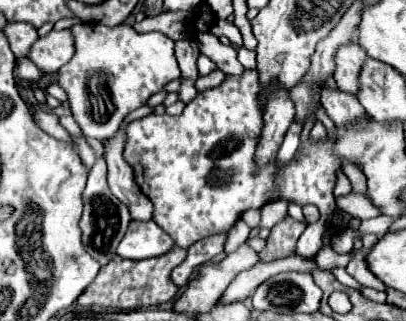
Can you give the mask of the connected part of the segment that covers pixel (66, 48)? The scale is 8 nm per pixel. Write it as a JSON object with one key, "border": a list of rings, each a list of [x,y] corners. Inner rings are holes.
{"border":[[[51,30],[47,36],[39,36],[27,58],[43,72],[55,72],[67,64],[73,56],[73,34],[71,30]]]}

